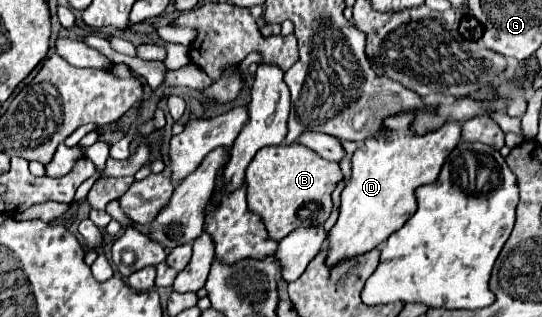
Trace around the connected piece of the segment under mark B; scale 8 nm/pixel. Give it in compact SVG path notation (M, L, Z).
M279 144L279 146L265 146L255 154L253 162L247 168L245 180L249 184L247 188L249 210L263 218L269 236L279 242L299 226L323 226L323 222L331 216L331 210L333 210L331 194L335 186L343 180L343 174L339 170L339 162L323 160L317 152L301 144Z

